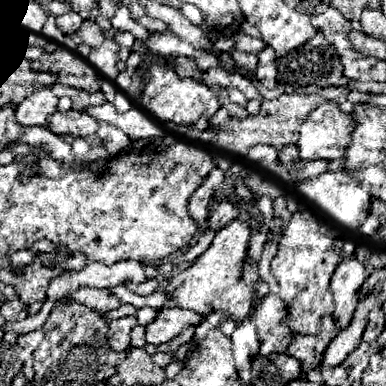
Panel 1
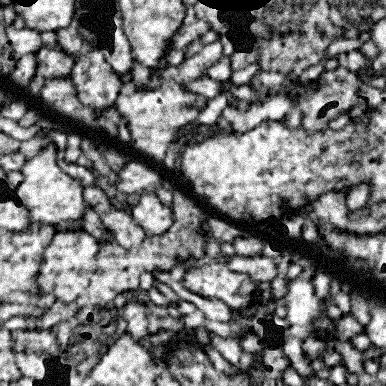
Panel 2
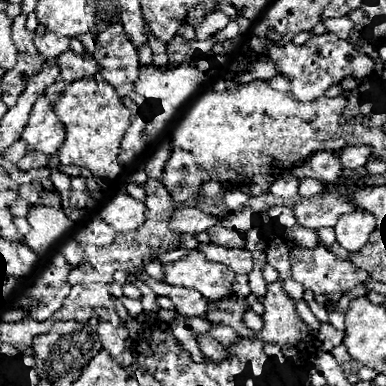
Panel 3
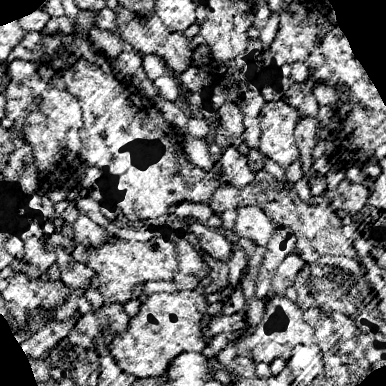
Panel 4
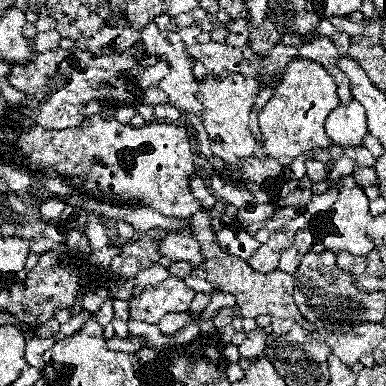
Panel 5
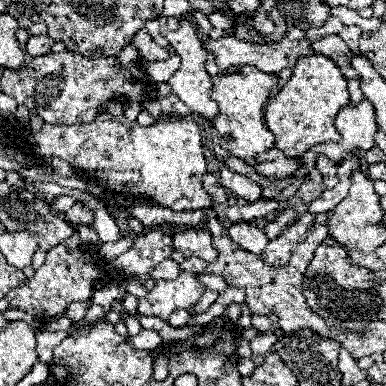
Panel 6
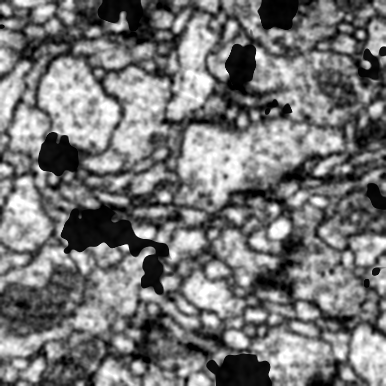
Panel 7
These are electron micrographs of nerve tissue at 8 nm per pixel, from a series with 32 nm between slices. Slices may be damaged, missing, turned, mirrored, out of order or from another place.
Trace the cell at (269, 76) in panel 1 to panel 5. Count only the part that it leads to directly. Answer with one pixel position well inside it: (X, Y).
(252, 345)

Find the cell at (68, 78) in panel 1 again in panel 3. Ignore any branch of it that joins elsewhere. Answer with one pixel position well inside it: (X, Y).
(318, 270)

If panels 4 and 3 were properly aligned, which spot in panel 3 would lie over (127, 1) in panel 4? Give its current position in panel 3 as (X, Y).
(384, 190)

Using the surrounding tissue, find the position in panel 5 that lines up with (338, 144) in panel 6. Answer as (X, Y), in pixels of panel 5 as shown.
(328, 149)

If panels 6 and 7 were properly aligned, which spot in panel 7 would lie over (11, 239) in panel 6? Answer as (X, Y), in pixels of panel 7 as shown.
(374, 239)

